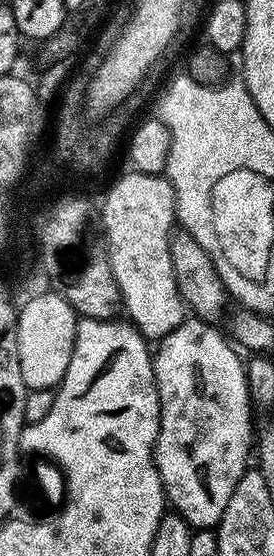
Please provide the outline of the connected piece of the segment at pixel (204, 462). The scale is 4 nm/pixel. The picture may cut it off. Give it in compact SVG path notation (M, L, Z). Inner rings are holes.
M186 319L174 331L170 331L170 335L166 335L160 340L155 346L152 359L152 370L156 376L156 390L160 396L160 430L156 436L156 447L154 450L156 470L164 488L167 504L171 506L179 517L186 519L186 523L191 525L193 530L196 531L212 529L219 525L222 519L222 511L226 511L226 503L230 503L230 495L234 495L234 487L249 464L250 450L254 445L254 429L252 433L252 412L254 412L254 406L249 400L248 385L245 381L245 366L242 364L242 361L240 363L239 359L236 358L237 350L230 344L229 338L225 334L224 338L216 328L215 324L206 321Z

